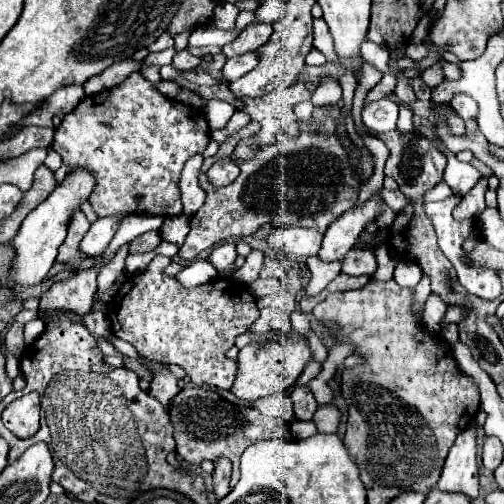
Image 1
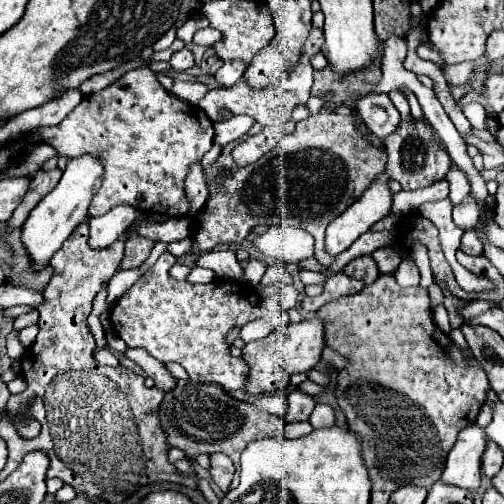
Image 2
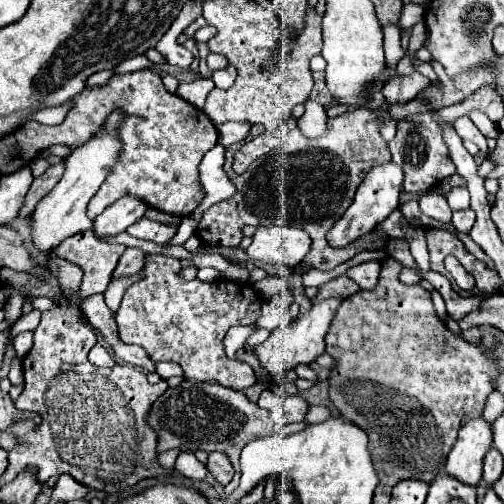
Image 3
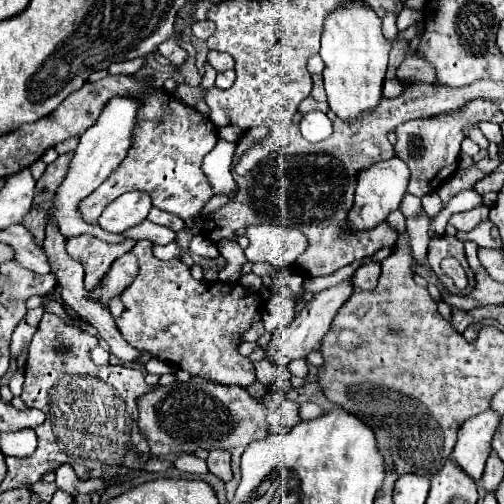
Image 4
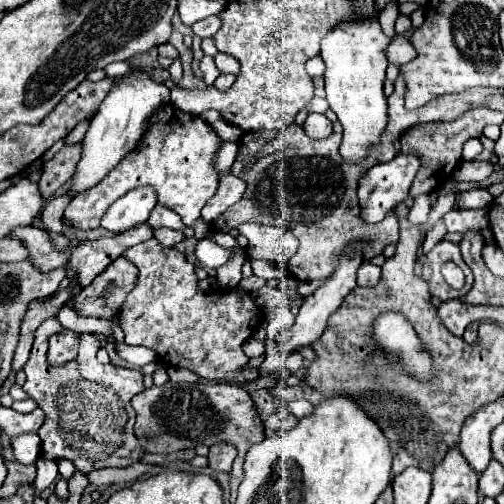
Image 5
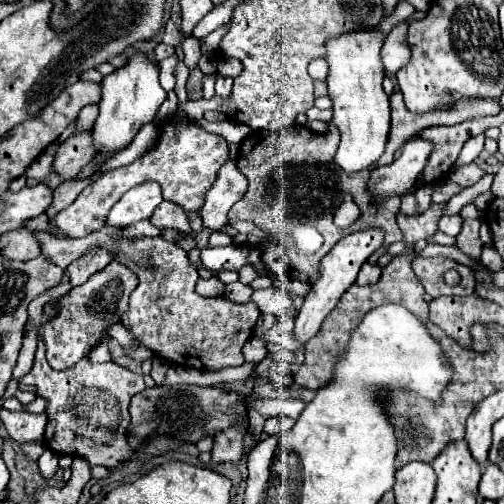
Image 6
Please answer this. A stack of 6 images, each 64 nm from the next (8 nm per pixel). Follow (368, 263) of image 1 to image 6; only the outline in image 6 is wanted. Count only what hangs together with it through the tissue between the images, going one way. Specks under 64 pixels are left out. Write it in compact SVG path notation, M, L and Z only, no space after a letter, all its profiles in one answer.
M364 264L362 268L360 268L360 274L358 274L358 280L356 280L356 284L358 286L366 286L366 284L376 284L378 282L378 278L380 278L380 268L378 266L372 266L372 264Z

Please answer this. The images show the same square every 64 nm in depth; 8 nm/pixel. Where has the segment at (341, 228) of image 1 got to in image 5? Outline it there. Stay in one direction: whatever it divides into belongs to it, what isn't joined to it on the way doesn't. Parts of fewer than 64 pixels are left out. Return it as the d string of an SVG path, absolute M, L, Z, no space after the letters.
M396 156L390 162L384 164L376 164L372 166L358 182L358 204L360 204L360 216L366 224L376 224L380 220L384 220L384 216L394 210L404 198L408 198L408 190L410 184L418 172L420 162L416 160L416 156Z

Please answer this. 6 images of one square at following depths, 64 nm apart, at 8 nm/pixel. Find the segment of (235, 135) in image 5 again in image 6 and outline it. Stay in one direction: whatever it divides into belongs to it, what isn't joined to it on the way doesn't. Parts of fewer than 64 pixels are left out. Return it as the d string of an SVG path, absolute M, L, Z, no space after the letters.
M204 118L194 120L196 124L200 124L200 128L204 128L206 132L214 132L220 134L228 144L240 144L252 130L244 124L236 124L232 120L222 120L222 122L208 122Z

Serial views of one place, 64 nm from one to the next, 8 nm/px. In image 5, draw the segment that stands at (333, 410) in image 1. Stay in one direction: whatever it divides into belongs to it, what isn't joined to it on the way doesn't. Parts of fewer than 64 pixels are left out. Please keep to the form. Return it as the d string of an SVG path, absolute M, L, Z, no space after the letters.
M294 400L294 402L288 402L288 408L294 412L294 416L300 418L306 418L314 412L314 406L308 402L308 400Z

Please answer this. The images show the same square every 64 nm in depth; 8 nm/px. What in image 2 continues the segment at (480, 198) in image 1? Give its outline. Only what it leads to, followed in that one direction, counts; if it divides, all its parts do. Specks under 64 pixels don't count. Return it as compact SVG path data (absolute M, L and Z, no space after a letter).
M470 194L466 196L458 206L454 206L454 222L456 226L460 226L462 230L472 230L478 224L480 218L480 204L478 200Z

